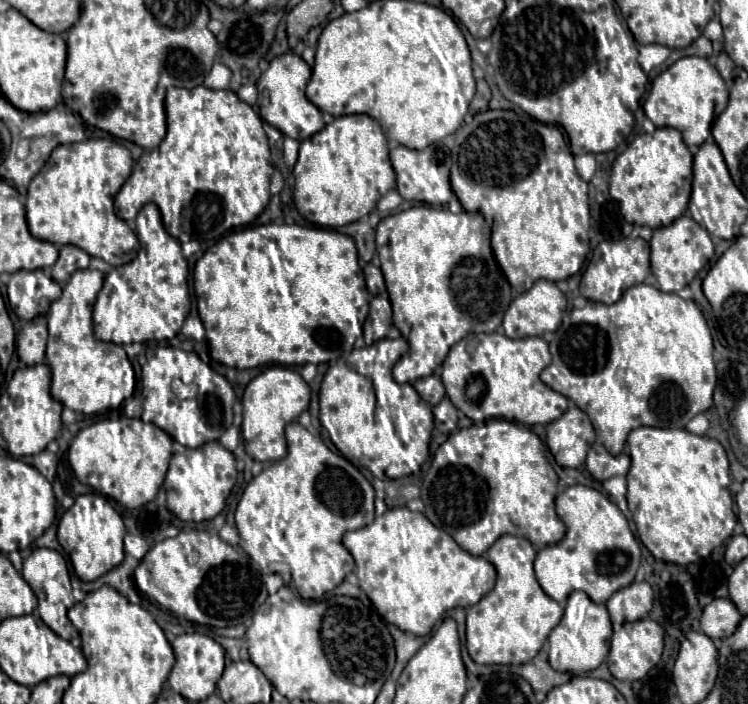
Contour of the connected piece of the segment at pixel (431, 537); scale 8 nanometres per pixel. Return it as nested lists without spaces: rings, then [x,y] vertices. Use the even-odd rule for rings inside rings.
[[[407,507],[389,509],[371,525],[347,531],[343,545],[355,559],[359,587],[377,611],[415,635],[427,635],[447,609],[471,607],[495,585],[495,567],[489,561],[469,555],[423,513]]]

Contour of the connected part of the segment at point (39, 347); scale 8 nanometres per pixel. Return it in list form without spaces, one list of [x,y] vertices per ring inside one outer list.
[[[39,315],[35,321],[25,323],[17,335],[17,355],[25,365],[35,365],[45,361],[47,343],[47,317]]]

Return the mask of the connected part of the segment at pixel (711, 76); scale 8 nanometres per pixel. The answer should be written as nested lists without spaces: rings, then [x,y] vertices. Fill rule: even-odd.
[[[681,57],[669,69],[665,69],[663,73],[659,73],[653,79],[653,87],[651,87],[651,91],[643,103],[643,111],[653,121],[655,127],[679,129],[683,133],[683,141],[689,147],[699,147],[711,135],[711,123],[715,119],[715,99],[727,99],[727,95],[729,95],[729,91],[727,91],[723,77],[707,59],[703,59],[703,57]]]

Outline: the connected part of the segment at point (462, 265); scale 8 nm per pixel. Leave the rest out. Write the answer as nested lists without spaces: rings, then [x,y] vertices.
[[[422,203],[379,221],[375,243],[391,299],[392,321],[401,335],[409,341],[409,351],[395,363],[392,370],[396,382],[403,384],[431,375],[443,363],[451,345],[473,331],[491,333],[501,325],[503,313],[507,311],[507,305],[511,301],[511,287],[505,281],[493,253],[487,253],[481,227],[481,213],[463,211],[455,215],[449,209],[435,209]]]

